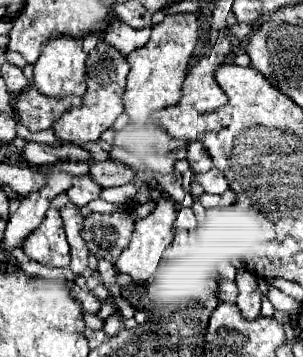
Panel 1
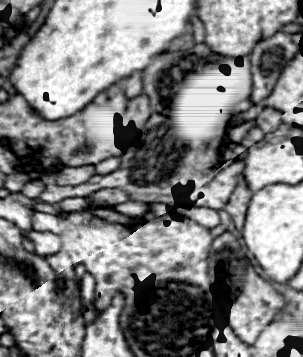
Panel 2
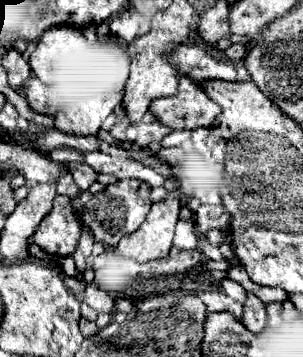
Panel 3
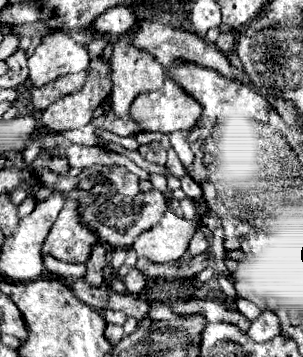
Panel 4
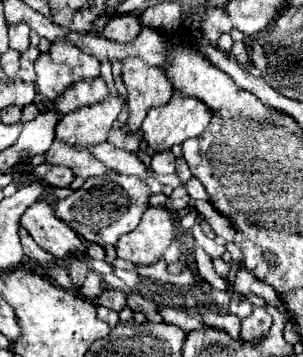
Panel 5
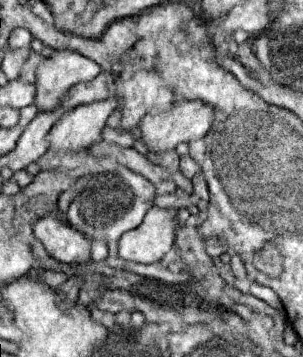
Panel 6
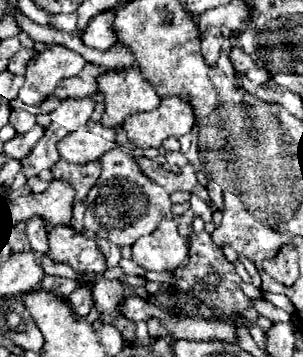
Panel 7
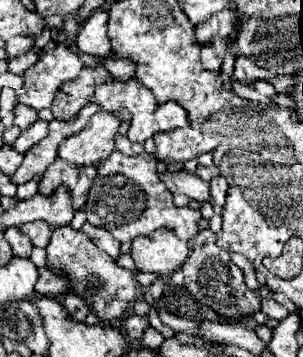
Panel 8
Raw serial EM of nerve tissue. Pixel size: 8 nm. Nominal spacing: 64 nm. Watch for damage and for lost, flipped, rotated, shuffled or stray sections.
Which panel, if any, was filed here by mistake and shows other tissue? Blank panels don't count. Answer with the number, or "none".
2

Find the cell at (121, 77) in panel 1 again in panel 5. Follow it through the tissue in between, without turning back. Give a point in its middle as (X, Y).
(90, 127)

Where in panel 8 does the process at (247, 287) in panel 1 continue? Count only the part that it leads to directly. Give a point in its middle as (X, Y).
(284, 345)

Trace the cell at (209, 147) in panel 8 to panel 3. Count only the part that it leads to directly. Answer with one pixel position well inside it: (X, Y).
(193, 108)

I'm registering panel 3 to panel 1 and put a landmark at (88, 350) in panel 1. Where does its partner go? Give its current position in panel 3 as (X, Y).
(81, 339)

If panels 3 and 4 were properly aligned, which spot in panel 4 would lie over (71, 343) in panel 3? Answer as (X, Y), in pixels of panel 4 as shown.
(93, 355)

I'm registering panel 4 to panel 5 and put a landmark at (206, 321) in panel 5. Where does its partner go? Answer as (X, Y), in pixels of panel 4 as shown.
(217, 317)

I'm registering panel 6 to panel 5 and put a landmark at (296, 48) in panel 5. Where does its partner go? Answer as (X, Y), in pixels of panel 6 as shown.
(300, 45)

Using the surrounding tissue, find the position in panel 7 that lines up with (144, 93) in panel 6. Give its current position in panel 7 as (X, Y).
(130, 86)

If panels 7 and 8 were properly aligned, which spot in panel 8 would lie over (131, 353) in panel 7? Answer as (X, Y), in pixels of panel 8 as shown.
(133, 352)

